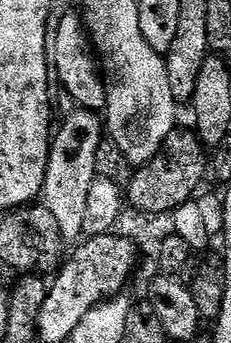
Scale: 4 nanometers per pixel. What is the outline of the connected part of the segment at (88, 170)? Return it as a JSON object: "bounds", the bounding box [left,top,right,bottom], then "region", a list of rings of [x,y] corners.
{"bounds":[42,108,106,240],"region":[[[79,108],[73,111],[61,126],[59,123],[58,129],[52,135],[42,191],[42,205],[50,208],[54,220],[58,220],[58,228],[65,240],[76,237],[79,239],[83,235],[86,200],[89,199],[90,186],[98,177],[95,161],[106,134],[106,126],[99,113]]]}

